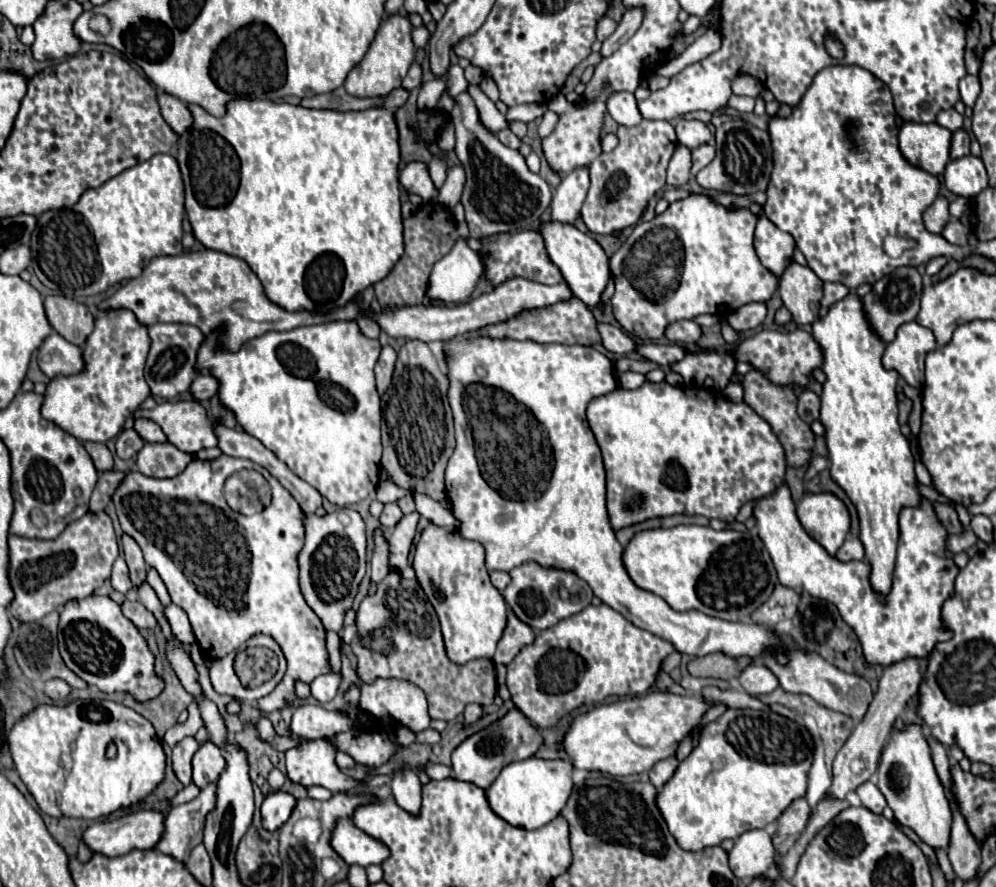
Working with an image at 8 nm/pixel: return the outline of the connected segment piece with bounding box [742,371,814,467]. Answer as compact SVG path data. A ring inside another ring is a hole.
M748 371L742 377L742 387L744 387L744 403L750 405L760 417L764 417L770 423L772 431L776 433L782 447L786 449L788 465L802 467L810 459L810 453L812 453L812 447L814 447L814 433L812 433L810 425L806 425L796 413L796 395L794 395L794 391L790 387L772 385L758 371Z

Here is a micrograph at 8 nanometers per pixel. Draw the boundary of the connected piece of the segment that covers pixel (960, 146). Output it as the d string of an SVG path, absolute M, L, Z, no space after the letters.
M958 129L952 133L952 147L950 147L950 157L960 159L964 155L970 155L970 135L966 129Z

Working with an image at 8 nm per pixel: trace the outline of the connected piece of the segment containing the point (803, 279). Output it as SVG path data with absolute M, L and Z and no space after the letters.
M792 263L782 275L782 301L796 325L812 325L820 319L822 281L810 267Z

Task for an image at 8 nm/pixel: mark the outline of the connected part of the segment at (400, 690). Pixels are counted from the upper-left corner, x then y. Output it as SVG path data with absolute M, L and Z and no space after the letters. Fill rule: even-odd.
M376 679L376 681L370 683L370 685L362 683L360 709L370 715L370 719L374 721L374 729L376 729L376 723L378 723L382 717L392 717L392 719L396 719L398 725L410 727L410 729L414 729L416 733L422 731L422 729L426 729L426 727L430 725L426 695L424 695L422 689L418 689L416 685L412 685L412 683L408 683L408 681ZM376 719L378 719L378 721L376 721Z

